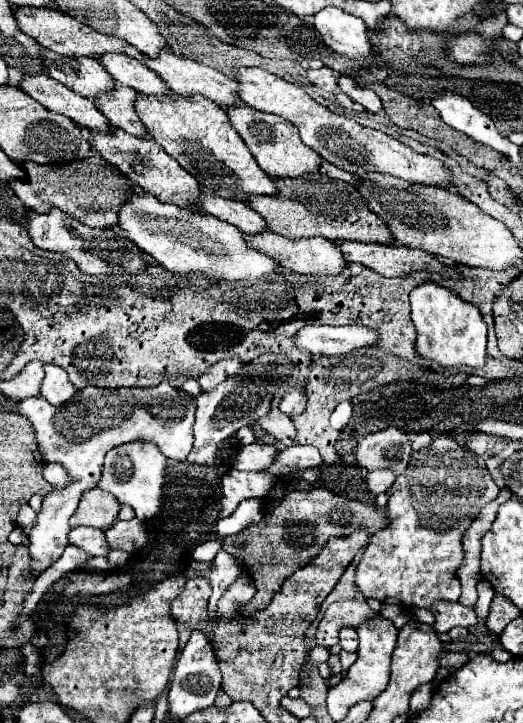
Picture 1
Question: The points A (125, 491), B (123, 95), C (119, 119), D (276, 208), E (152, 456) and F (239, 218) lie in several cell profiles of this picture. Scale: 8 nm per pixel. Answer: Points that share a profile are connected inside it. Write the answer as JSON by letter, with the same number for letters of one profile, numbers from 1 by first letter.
{"A":1,"B":2,"C":2,"D":3,"E":1,"F":4}

